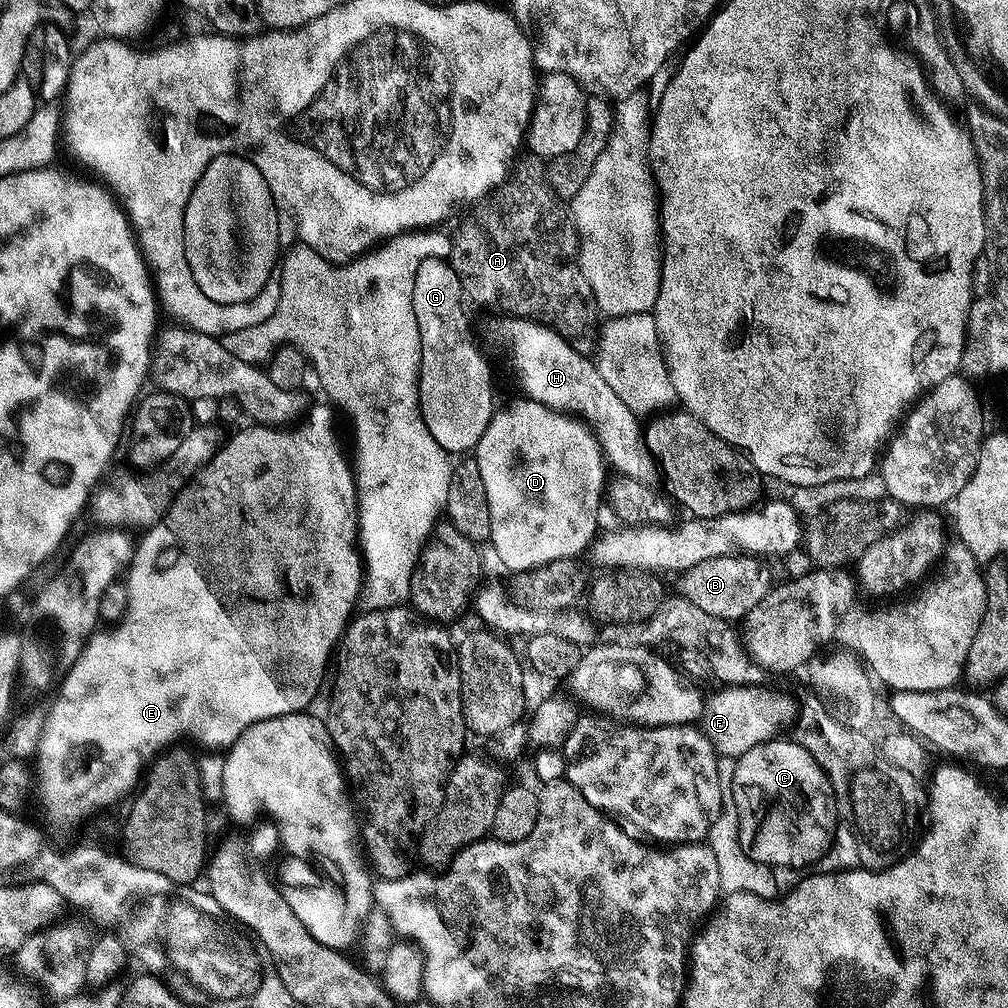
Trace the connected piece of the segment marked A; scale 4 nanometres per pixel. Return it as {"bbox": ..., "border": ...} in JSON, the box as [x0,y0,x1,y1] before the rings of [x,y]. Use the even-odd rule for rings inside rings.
{"bbox":[456,154,598,353],"border":[[[531,154],[521,155],[510,178],[501,187],[500,196],[495,196],[496,200],[492,200],[488,208],[480,208],[480,212],[464,224],[464,232],[456,236],[456,272],[460,272],[460,280],[464,280],[464,288],[468,288],[468,296],[480,300],[480,304],[492,304],[492,308],[504,308],[513,321],[543,324],[581,353],[591,353],[598,332],[598,309],[590,282],[586,282],[580,272],[580,237],[576,235],[576,225],[570,219],[569,209],[548,184],[545,161]]]}

